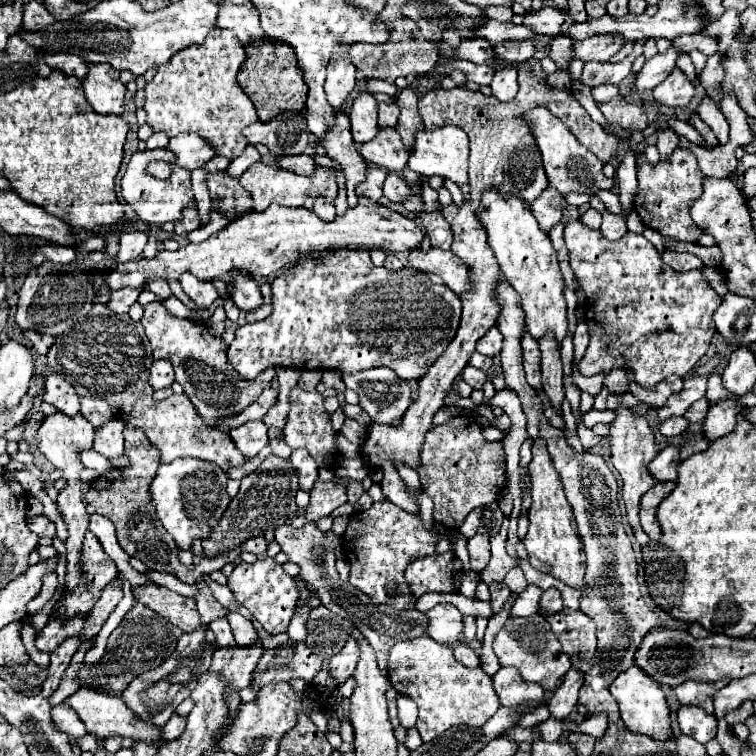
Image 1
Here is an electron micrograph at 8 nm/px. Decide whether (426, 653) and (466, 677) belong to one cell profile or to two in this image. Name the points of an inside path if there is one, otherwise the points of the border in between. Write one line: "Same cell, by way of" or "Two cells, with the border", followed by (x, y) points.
Same cell, by way of (453, 672)

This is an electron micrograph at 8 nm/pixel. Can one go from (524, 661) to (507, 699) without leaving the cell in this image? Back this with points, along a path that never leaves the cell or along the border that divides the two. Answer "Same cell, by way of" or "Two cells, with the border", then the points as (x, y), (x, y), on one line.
Two cells, with the border (501, 667), (517, 668), (519, 675), (524, 680), (526, 680), (527, 683), (539, 684), (539, 687), (542, 687), (548, 694)

